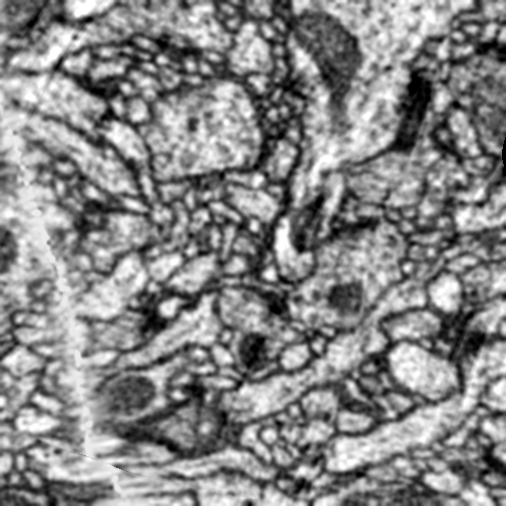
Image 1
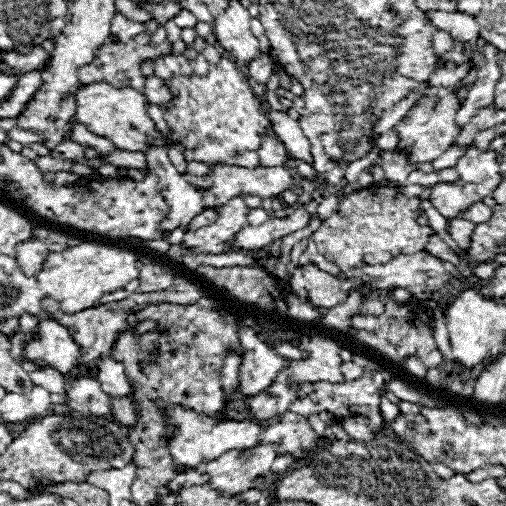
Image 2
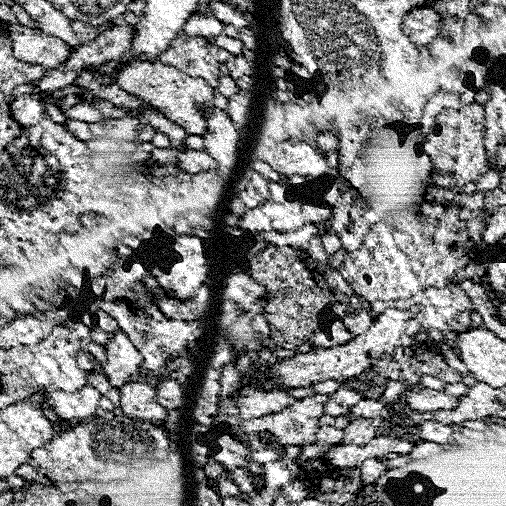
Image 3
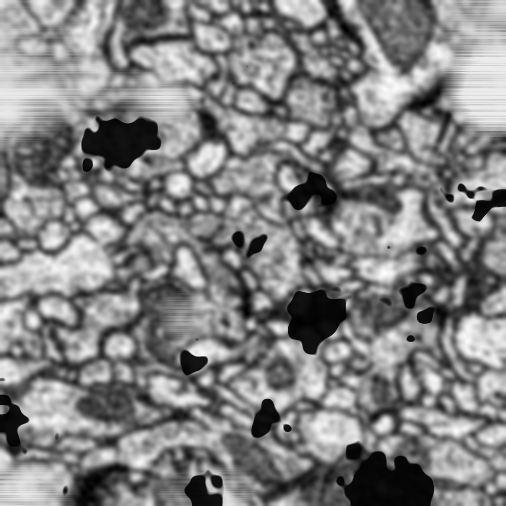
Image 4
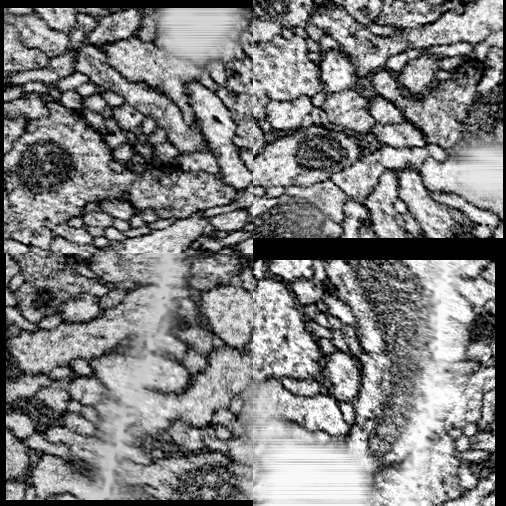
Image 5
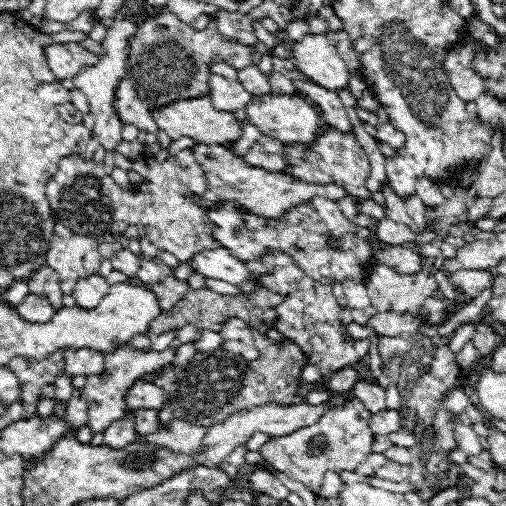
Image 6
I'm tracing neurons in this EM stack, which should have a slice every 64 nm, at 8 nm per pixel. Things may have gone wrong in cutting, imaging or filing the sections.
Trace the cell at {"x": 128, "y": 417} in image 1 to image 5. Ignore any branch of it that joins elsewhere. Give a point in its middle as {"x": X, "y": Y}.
{"x": 418, "y": 74}

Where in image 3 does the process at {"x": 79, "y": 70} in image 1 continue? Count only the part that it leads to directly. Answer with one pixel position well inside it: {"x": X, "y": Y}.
{"x": 200, "y": 25}

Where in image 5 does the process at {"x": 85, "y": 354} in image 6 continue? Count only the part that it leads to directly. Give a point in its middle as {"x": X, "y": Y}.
{"x": 336, "y": 74}

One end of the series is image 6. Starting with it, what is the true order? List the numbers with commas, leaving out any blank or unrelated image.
6, 4, 2, 3, 5, 1

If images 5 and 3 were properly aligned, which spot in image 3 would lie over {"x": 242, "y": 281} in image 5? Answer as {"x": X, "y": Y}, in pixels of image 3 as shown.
{"x": 487, "y": 321}

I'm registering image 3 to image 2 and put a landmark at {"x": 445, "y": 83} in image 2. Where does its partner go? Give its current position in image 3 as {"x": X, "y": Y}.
{"x": 456, "y": 94}

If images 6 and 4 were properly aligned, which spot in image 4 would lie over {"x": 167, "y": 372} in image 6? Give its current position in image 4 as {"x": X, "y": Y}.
{"x": 132, "y": 320}

